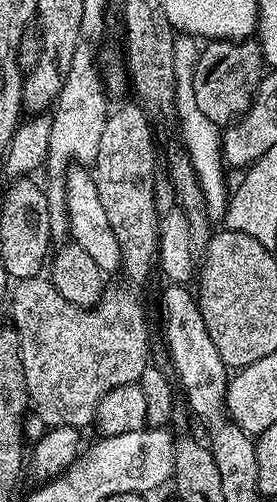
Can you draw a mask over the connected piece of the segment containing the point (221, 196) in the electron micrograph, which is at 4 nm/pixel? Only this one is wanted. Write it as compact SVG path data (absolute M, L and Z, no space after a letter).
M184 34L174 35L175 42L175 121L181 127L181 140L183 151L188 156L191 166L197 175L199 186L203 190L205 199L205 209L209 215L210 221L217 222L225 215L226 208L229 207L229 198L231 195L230 185L225 185L226 165L223 163L221 154L222 129L199 106L195 99L195 66L202 50L198 37L186 36Z

